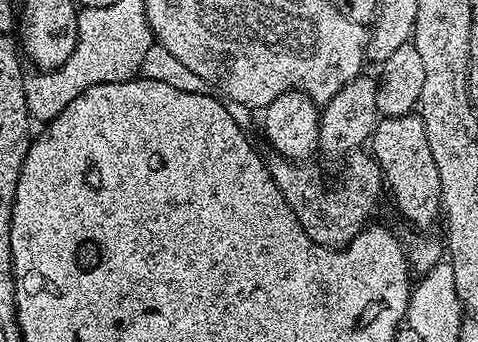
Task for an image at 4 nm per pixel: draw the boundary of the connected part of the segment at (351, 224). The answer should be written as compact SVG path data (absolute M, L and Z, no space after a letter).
M357 151L345 163L341 182L329 189L320 167L314 163L292 161L275 152L265 157L265 166L269 168L283 199L287 199L295 219L299 219L299 227L303 227L311 240L327 249L339 249L352 243L374 220L373 212L381 201L381 189L383 193L381 166L372 155Z

